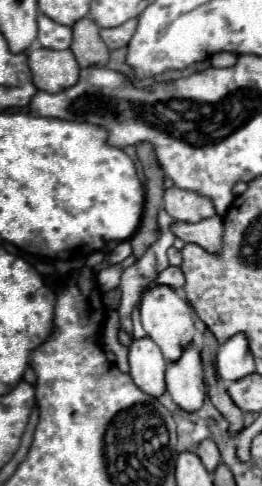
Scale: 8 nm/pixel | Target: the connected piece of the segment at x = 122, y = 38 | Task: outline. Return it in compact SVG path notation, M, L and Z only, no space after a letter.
M128 20L128 22L124 22L122 26L116 26L116 28L102 28L100 36L110 50L118 50L118 48L128 46L128 42L130 42L130 38L136 30L136 24L138 24L138 20Z

